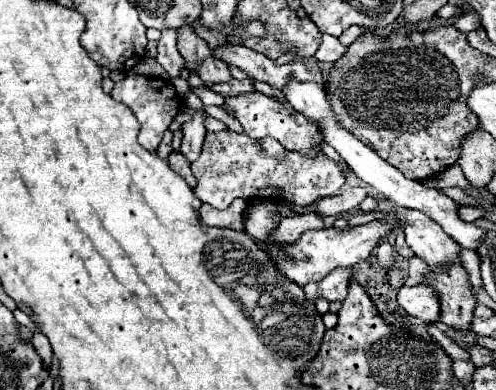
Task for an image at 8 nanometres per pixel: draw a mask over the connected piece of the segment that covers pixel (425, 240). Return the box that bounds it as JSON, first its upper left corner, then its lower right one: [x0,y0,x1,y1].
[393,207,459,269]

